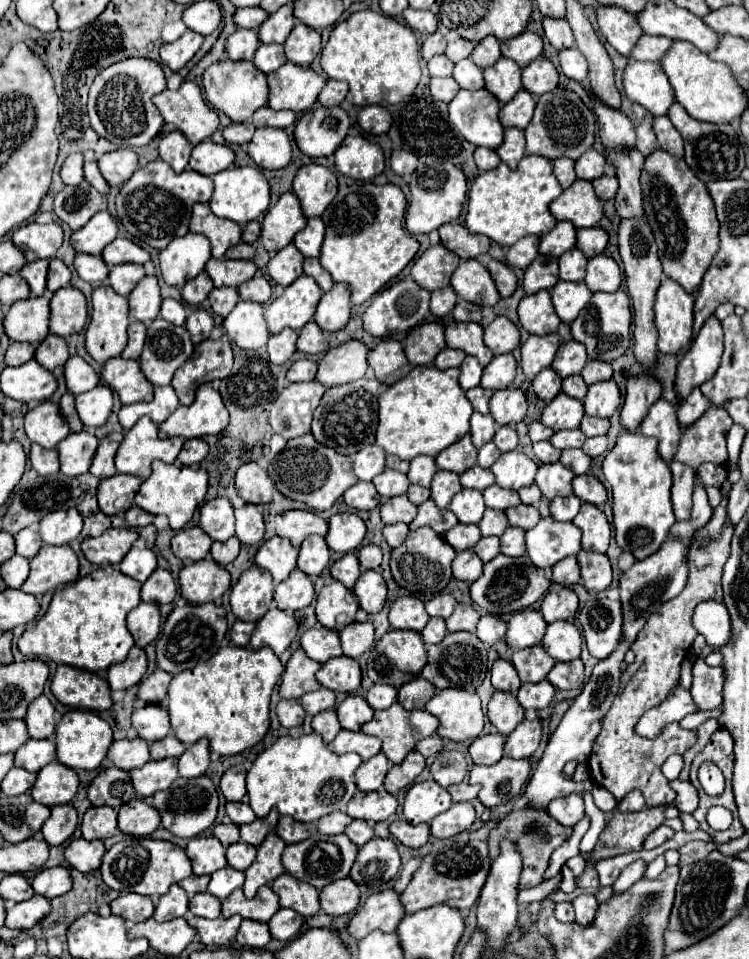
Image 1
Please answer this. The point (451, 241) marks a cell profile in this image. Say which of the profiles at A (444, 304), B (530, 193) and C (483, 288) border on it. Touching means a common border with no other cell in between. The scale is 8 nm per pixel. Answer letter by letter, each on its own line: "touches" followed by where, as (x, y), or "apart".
A: apart
B: touches (477, 233)
C: touches (468, 258)

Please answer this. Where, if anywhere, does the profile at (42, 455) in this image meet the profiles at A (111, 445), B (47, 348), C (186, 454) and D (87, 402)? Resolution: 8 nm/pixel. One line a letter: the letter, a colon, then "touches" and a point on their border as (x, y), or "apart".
A: apart
B: apart
C: apart
D: apart

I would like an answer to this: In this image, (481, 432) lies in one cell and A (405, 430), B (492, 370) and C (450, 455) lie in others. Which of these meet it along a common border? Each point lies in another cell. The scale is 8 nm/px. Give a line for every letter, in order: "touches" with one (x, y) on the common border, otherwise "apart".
A: touches (470, 422)
B: apart
C: touches (472, 442)

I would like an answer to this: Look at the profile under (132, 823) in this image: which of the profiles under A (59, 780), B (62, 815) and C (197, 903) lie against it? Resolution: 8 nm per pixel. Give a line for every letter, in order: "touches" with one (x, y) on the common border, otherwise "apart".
A: apart
B: apart
C: apart

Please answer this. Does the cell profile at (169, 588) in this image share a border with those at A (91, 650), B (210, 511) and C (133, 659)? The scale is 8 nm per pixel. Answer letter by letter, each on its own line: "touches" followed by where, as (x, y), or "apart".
A: touches (140, 592)
B: apart
C: apart

